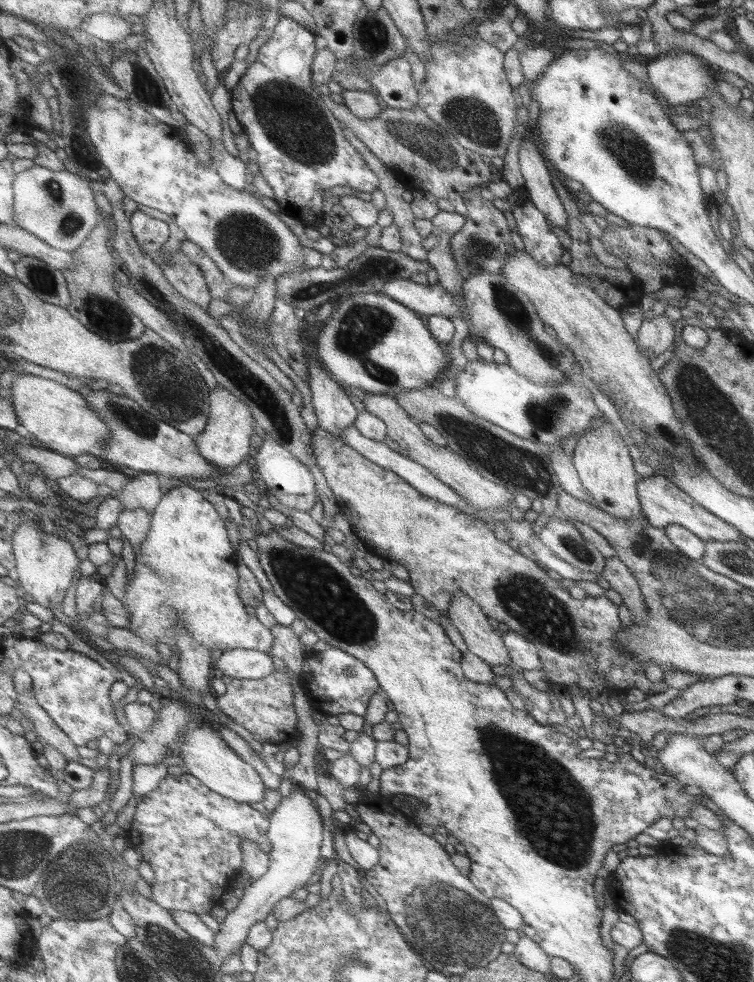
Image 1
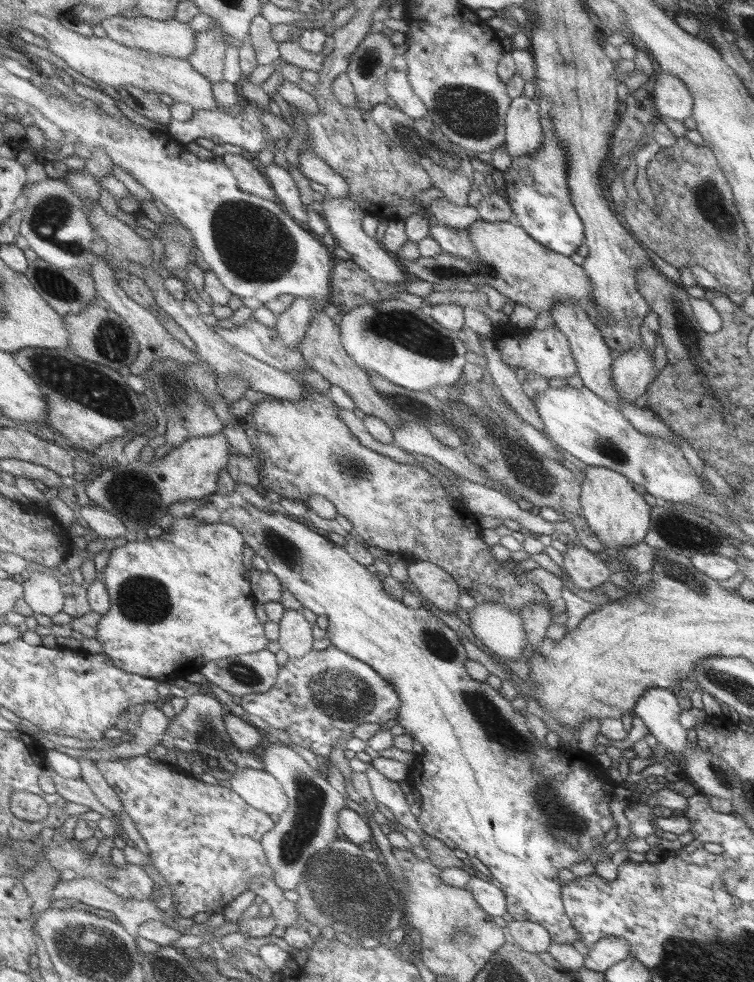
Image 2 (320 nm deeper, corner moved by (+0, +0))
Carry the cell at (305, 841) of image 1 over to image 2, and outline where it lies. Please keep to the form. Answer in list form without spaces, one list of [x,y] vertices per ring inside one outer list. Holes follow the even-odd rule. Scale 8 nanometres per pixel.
[[[271,744],[264,749],[264,771],[275,776],[290,798],[289,808],[276,816],[276,828],[265,834],[262,845],[275,871],[275,882],[283,890],[295,890],[305,872],[307,861],[316,852],[326,850],[338,841],[337,828],[340,812],[347,806],[346,796],[328,782],[326,775],[315,770],[293,748]]]

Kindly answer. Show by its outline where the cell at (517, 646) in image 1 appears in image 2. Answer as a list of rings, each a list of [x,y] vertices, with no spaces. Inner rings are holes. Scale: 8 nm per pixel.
[[[531,603],[520,610],[529,644],[539,647],[547,638],[548,628],[552,625],[551,609],[543,603]]]

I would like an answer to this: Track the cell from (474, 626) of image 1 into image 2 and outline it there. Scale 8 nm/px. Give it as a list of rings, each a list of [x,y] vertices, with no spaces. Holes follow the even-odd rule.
[[[417,560],[410,563],[408,578],[420,594],[438,609],[455,614],[463,591],[452,574],[437,564]]]

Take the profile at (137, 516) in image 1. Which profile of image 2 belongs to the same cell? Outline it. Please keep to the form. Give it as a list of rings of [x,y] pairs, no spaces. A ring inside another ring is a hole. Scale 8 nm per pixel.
[[[81,506],[78,516],[83,518],[88,526],[95,531],[100,539],[121,538],[127,534],[128,528],[117,516],[113,516],[103,507],[99,506]]]

